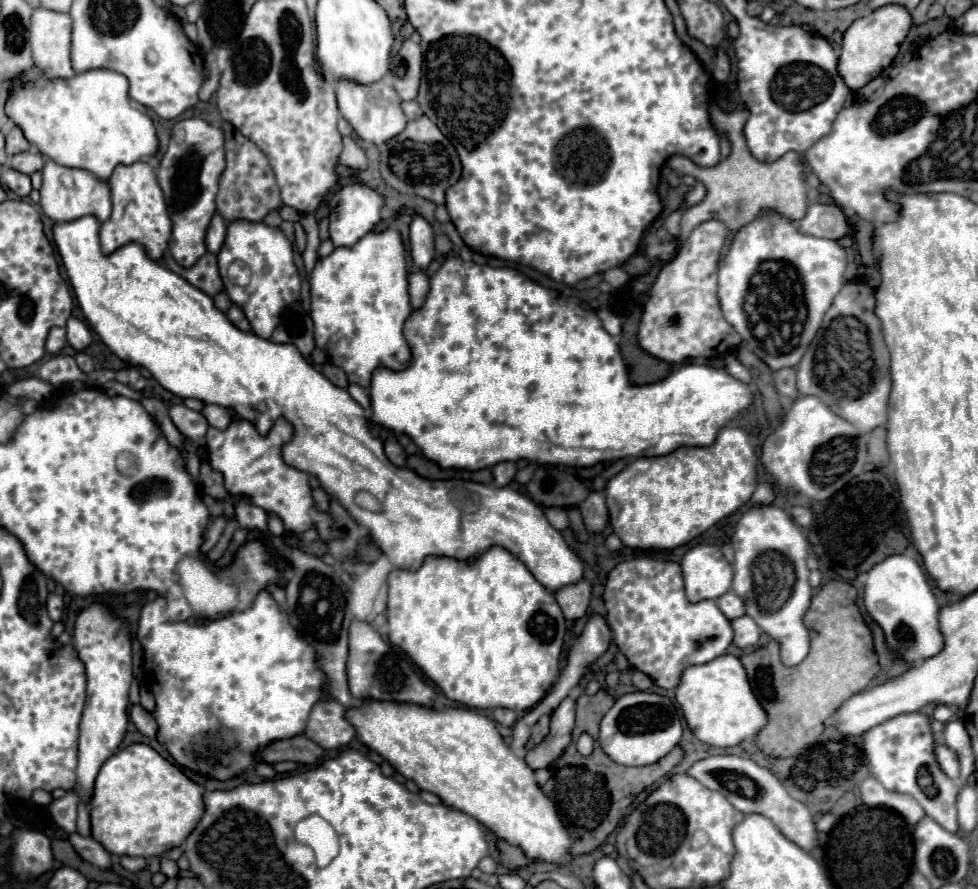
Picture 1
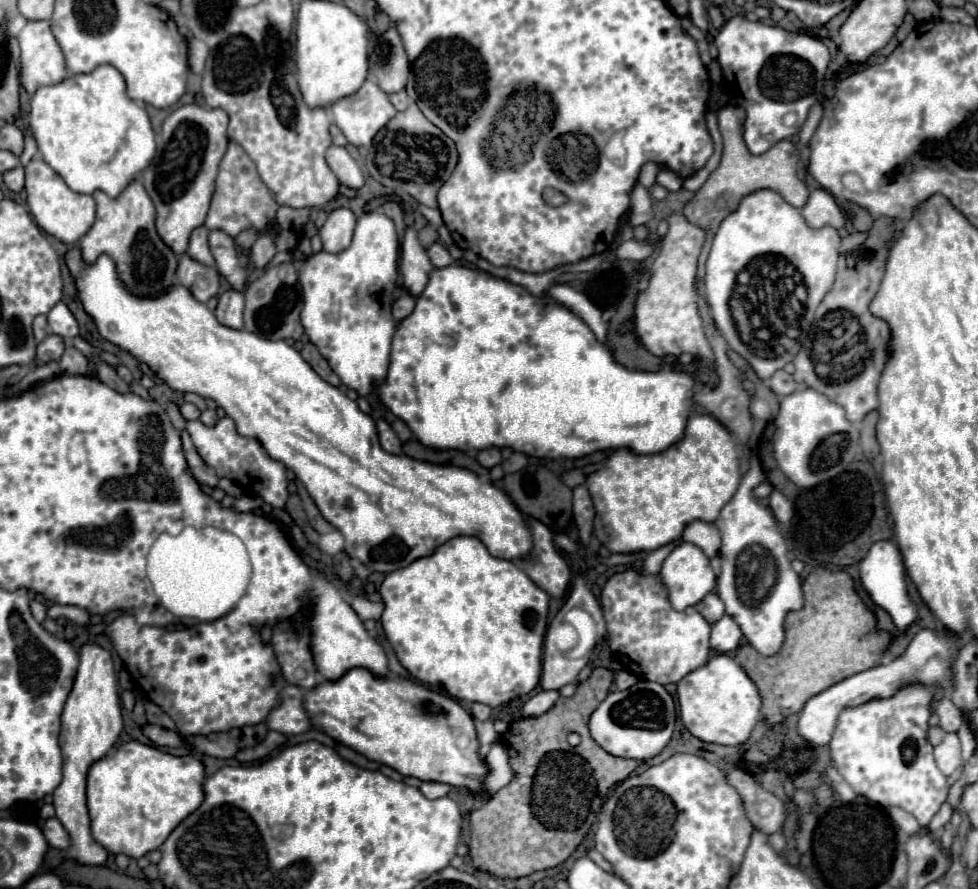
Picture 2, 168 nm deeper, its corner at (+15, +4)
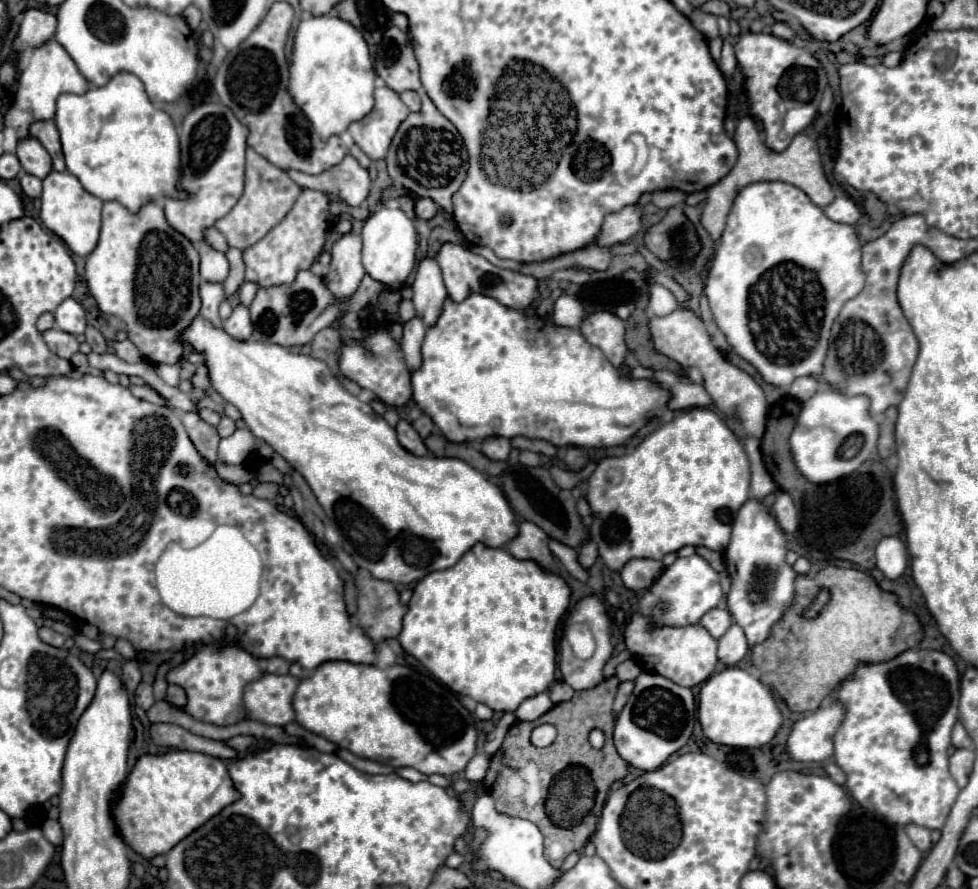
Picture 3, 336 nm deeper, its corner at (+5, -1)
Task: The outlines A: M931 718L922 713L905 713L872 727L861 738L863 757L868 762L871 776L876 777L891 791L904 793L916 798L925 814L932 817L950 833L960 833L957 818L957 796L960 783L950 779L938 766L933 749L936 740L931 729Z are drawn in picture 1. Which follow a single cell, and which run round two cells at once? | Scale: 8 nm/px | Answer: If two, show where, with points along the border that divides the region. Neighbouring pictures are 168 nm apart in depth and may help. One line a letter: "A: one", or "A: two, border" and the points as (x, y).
A: one

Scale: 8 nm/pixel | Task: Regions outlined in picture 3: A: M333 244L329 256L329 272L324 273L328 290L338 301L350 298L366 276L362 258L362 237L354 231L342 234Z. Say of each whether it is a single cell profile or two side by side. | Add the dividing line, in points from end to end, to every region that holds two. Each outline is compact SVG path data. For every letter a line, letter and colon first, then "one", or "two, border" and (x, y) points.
A: one

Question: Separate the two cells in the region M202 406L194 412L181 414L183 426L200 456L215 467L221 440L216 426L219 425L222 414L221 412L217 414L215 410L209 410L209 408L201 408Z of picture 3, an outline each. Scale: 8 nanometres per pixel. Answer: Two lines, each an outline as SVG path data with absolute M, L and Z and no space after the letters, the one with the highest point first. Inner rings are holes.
M203 405L197 408L199 413L199 417L201 417L207 424L211 424L212 426L218 426L219 421L222 418L221 412L217 414L215 410L209 410L209 408L201 408Z
M198 411L182 413L183 426L193 442L197 452L209 464L216 466L218 462L218 445L221 440L216 426L207 424Z

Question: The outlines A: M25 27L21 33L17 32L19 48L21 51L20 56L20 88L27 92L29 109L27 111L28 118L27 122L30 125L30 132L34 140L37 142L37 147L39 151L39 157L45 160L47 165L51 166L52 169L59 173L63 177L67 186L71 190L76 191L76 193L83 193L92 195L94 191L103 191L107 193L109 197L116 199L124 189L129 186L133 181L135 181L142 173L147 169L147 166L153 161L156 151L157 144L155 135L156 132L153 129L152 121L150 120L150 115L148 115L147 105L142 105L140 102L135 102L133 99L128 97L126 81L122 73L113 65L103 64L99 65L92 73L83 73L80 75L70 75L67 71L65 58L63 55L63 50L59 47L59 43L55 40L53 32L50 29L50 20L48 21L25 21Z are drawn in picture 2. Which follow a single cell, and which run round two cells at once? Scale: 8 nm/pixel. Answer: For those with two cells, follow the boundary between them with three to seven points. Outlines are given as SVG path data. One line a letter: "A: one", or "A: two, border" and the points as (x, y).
A: two, border (71, 75), (55, 84), (42, 85), (29, 99)

